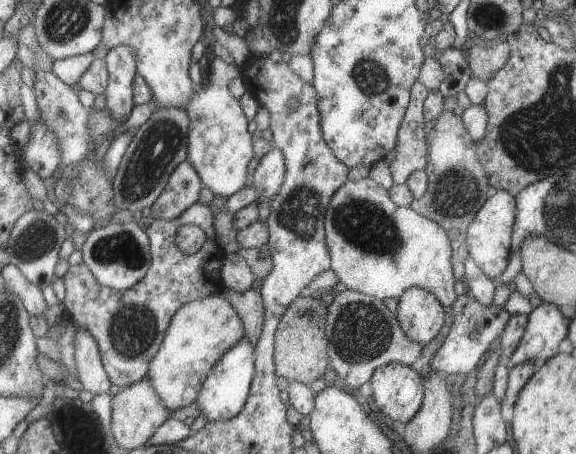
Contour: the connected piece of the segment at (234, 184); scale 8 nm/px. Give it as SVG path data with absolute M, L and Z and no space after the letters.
M207 56L204 68L208 71L208 79L204 83L196 85L192 99L188 99L188 107L184 107L184 112L191 121L187 135L187 161L196 171L198 178L202 181L202 186L209 189L212 195L228 198L242 187L246 187L248 183L248 179L246 179L247 165L254 156L252 135L247 131L248 120L244 116L239 99L234 99L228 91L228 82L234 77L241 76L242 71L233 63L228 65L213 56Z

